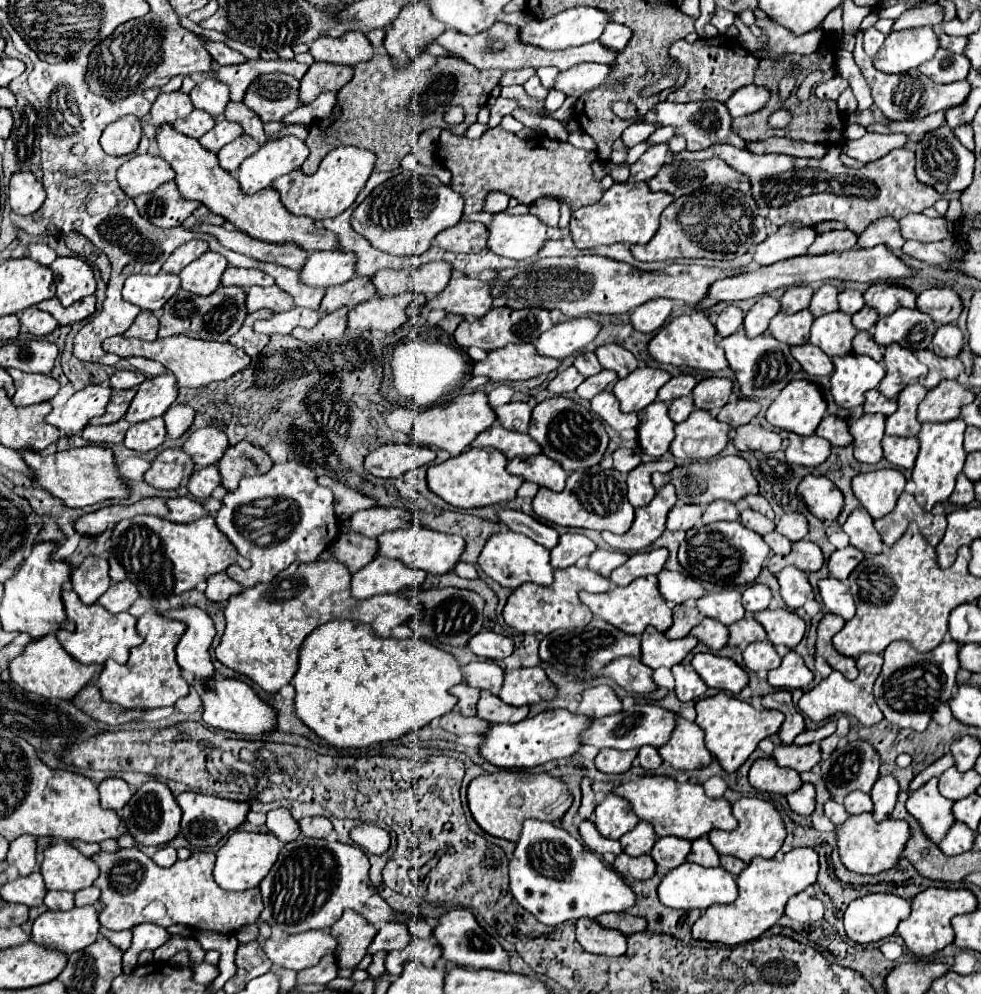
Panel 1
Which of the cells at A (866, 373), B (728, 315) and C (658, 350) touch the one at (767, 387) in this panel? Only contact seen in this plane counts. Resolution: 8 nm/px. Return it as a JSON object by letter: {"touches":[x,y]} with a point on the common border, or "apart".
{"A":"apart","B":{"touches":[730,334]},"C":{"touches":[723,351]}}

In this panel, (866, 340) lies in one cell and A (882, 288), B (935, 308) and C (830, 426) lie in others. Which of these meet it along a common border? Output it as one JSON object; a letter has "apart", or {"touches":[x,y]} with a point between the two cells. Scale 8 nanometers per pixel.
{"A":"apart","B":"apart","C":"apart"}

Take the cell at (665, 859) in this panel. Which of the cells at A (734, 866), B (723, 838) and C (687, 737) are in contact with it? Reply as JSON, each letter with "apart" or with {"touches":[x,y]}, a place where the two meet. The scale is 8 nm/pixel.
{"A":"apart","B":"apart","C":"apart"}

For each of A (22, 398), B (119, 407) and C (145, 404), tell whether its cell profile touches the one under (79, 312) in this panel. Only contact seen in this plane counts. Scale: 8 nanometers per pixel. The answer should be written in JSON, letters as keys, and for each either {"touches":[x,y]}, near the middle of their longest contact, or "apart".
{"A":"apart","B":"apart","C":"apart"}

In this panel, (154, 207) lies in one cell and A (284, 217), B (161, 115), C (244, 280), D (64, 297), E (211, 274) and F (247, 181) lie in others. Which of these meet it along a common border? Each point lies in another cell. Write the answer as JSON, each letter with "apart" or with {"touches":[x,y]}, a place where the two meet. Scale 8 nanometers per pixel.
{"A":{"touches":[185,197]},"B":"apart","C":"apart","D":"apart","E":"apart","F":"apart"}

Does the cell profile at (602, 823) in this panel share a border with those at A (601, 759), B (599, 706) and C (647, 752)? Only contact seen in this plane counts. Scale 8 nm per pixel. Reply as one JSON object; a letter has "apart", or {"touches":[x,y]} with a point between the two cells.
{"A":"apart","B":"apart","C":"apart"}

